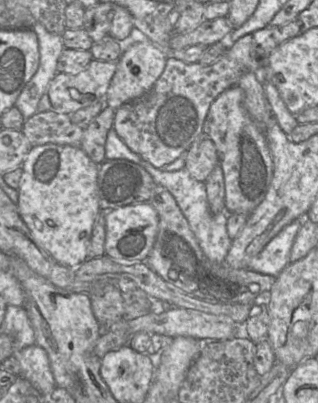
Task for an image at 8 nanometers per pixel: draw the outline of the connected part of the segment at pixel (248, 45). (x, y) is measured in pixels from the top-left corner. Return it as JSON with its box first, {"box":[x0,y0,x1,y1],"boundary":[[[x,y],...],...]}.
{"box":[113,18,301,168],"boundary":[[[298,18],[282,26],[266,26],[238,39],[216,62],[204,65],[186,63],[169,56],[166,66],[154,85],[142,96],[133,99],[115,110],[113,129],[126,146],[155,168],[162,168],[184,155],[191,144],[203,133],[203,124],[211,103],[224,90],[237,85],[242,75],[263,70],[271,52],[280,44],[301,33]]]}

